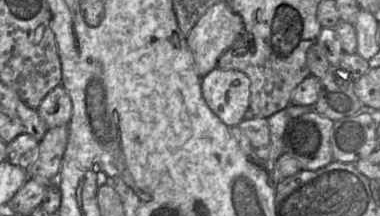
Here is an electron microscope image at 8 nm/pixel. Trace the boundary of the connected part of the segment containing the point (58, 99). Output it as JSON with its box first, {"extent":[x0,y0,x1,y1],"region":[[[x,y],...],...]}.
{"extent":[37,85,72,129],"region":[[[62,85],[51,90],[37,109],[48,129],[68,126],[72,116],[72,100]]]}

